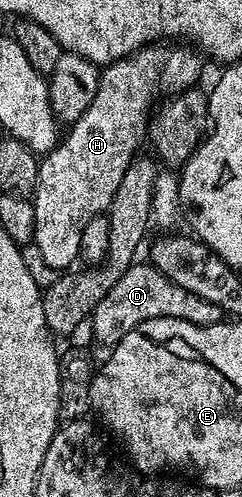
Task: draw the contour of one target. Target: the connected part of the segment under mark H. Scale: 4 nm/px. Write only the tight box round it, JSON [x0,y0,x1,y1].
[31,41,202,273]

